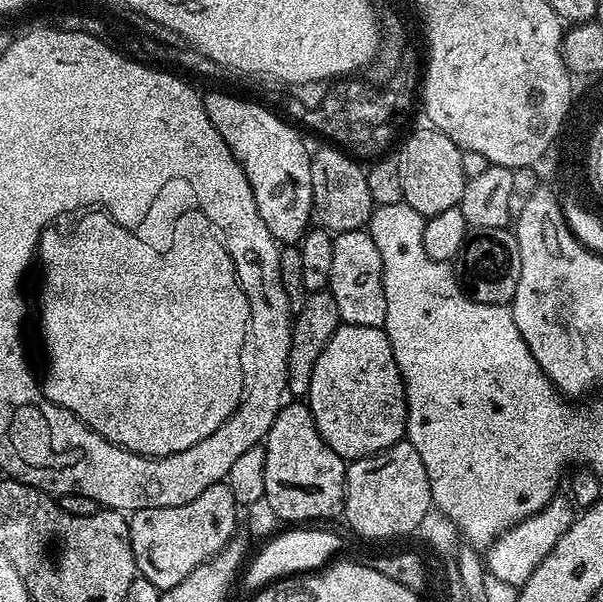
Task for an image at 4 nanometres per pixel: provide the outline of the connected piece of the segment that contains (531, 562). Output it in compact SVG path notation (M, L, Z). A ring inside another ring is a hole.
M557 494L541 512L518 522L513 528L507 528L502 535L486 550L486 572L494 578L502 578L502 582L510 582L522 586L534 574L536 567L554 550L558 538L570 530L570 526L578 515L573 501L567 495Z

